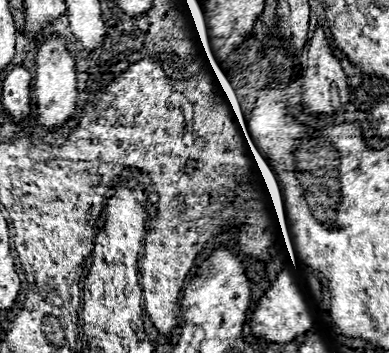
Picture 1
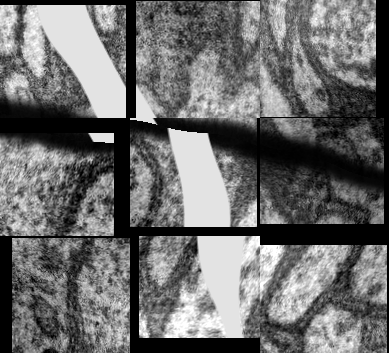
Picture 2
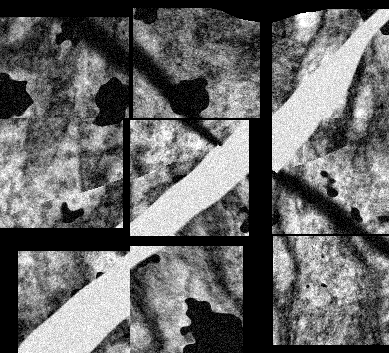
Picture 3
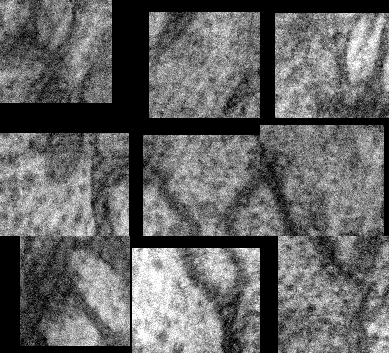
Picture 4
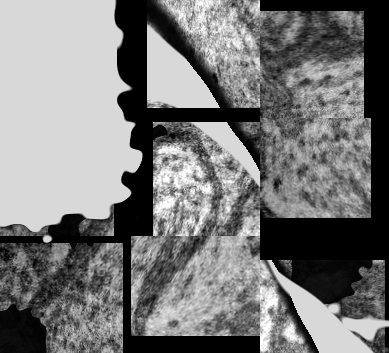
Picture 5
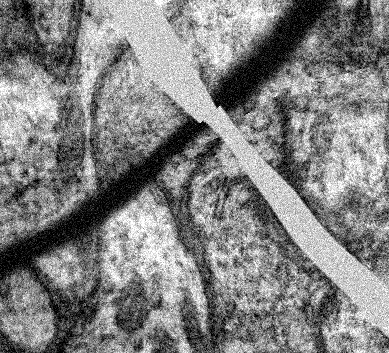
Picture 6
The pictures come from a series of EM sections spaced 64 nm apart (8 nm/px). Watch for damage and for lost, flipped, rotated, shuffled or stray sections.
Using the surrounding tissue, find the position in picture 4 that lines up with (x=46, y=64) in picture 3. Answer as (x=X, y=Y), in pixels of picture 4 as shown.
(x=36, y=65)

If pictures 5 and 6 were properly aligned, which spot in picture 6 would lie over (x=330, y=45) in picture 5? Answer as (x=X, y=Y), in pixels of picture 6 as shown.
(x=24, y=66)

